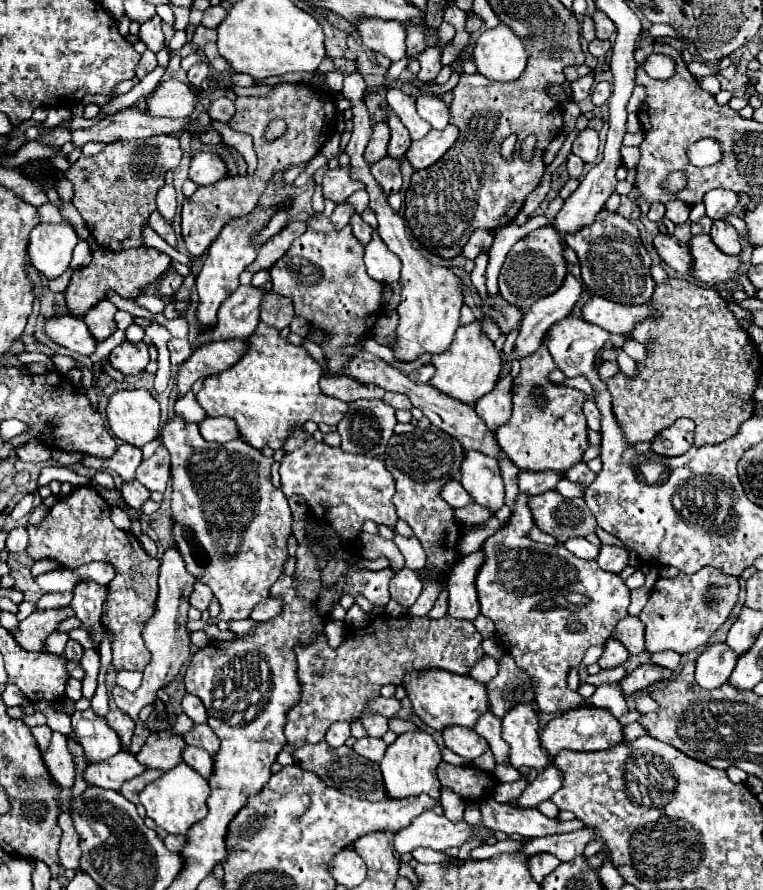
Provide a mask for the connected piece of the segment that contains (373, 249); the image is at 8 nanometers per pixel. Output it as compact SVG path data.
M374 231L372 241L366 245L364 263L368 267L368 275L382 283L394 283L400 279L400 259L384 245L380 235Z

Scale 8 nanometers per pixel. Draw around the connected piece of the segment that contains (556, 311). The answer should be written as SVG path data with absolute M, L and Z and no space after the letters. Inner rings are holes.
M568 273L562 287L556 293L538 299L524 315L512 355L516 359L522 359L534 353L544 341L546 329L556 321L568 317L574 305L580 301L582 293L584 293L584 285L572 273Z

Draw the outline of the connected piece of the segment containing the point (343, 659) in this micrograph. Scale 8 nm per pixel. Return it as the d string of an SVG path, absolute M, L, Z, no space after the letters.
M408 615L400 619L390 617L388 621L376 619L374 625L368 625L360 635L348 635L338 649L330 649L326 643L326 637L320 635L312 645L296 649L302 697L300 697L300 703L288 713L288 723L284 729L288 745L298 749L302 745L318 743L324 739L332 723L358 719L366 701L380 695L380 687L388 683L400 685L404 673L408 671L422 671L428 667L438 667L438 669L446 669L458 675L466 675L470 667L476 665L484 655L480 643L482 643L482 635L476 631L472 621L458 621L458 619L452 619L450 615L436 619L436 621L426 619L426 617L408 617Z

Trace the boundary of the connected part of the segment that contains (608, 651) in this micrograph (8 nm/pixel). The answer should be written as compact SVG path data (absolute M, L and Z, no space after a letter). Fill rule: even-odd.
M608 639L606 649L604 649L598 663L600 663L602 669L614 669L614 667L622 665L628 659L628 655L630 653L626 651L626 647L622 647L622 643L618 643L616 639Z

